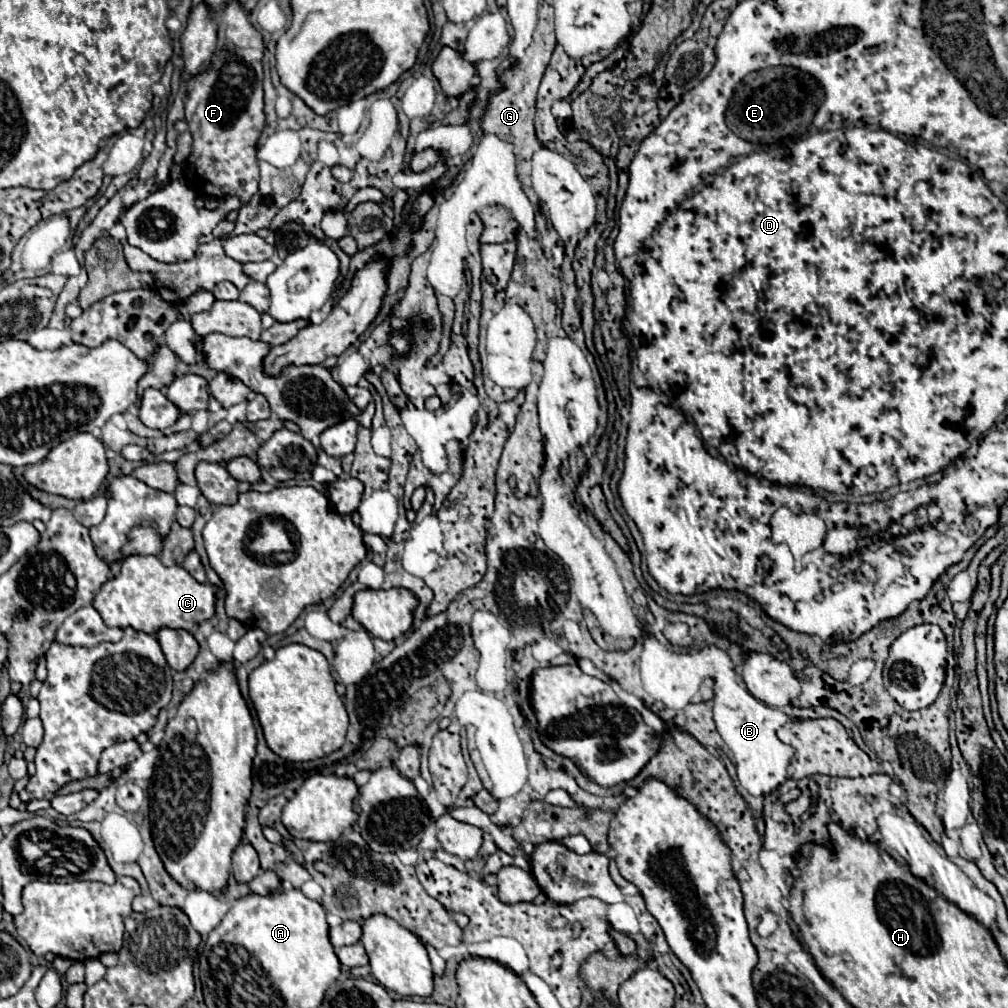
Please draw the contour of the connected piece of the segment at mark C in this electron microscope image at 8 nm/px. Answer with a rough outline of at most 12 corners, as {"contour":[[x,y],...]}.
{"contour":[[129,556],[93,606],[107,626],[191,630],[215,584]]}

